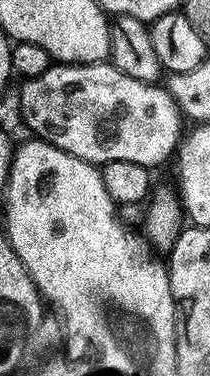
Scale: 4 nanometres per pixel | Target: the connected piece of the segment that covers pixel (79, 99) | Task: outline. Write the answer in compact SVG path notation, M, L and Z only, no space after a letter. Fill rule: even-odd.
M103 62L101 64L59 64L51 63L48 70L44 70L44 74L40 74L36 78L25 81L21 85L23 88L18 92L18 108L22 111L22 120L31 128L33 135L39 140L45 140L47 144L56 146L60 150L70 152L76 158L80 158L84 162L95 166L101 166L108 162L140 162L140 166L154 170L157 164L162 164L166 159L171 159L175 153L180 141L183 139L182 123L184 117L181 109L178 108L176 102L170 97L165 87L157 88L154 84L145 84L142 78L138 76L129 76L127 72L121 72L113 62Z

